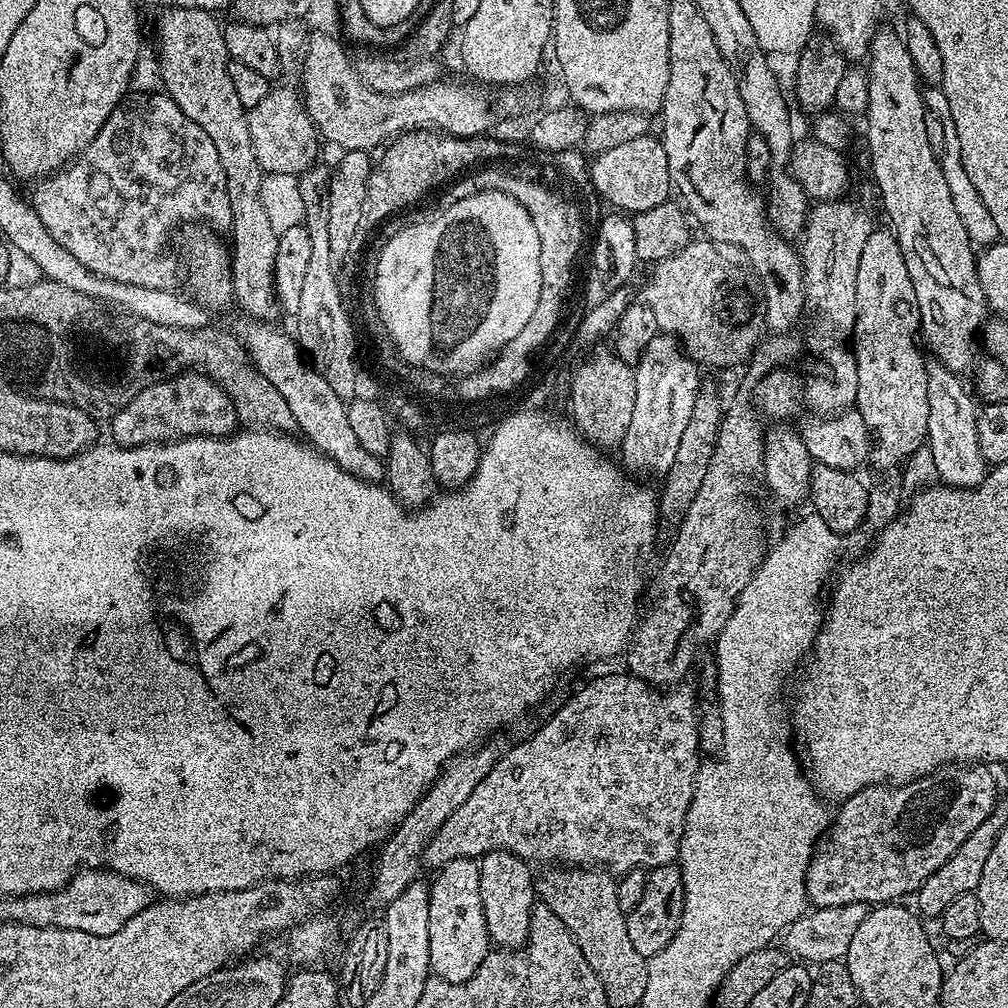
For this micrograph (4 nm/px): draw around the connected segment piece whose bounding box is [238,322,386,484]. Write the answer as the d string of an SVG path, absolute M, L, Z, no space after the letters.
M248 322L244 329L239 330L238 336L243 340L254 366L278 389L278 394L286 398L299 435L317 452L329 456L346 474L368 480L371 484L381 483L386 476L385 461L379 456L370 455L363 449L362 442L358 442L354 426L350 426L346 401L334 394L330 382L326 382L326 378L322 378L311 363L305 362L305 353L301 352L295 339L289 333L287 336L272 327L276 326L268 322Z

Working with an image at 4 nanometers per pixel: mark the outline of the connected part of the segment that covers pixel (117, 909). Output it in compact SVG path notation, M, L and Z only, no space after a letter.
M86 868L77 872L68 885L56 892L39 892L3 901L2 916L5 920L15 920L17 924L37 924L39 928L82 928L90 934L105 936L126 926L134 914L146 910L153 900L153 889L147 884L102 868Z

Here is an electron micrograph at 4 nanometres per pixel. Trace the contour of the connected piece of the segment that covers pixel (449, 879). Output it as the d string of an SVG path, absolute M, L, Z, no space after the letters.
M454 858L435 873L428 884L430 898L431 975L451 984L470 979L490 951L486 914L482 910L480 866L475 859Z

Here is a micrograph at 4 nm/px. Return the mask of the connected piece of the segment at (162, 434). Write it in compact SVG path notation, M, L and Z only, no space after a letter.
M193 371L163 380L138 394L134 402L130 402L110 421L111 439L122 448L141 448L144 444L167 444L169 440L185 440L188 436L230 436L237 431L236 411L230 398L209 377Z

